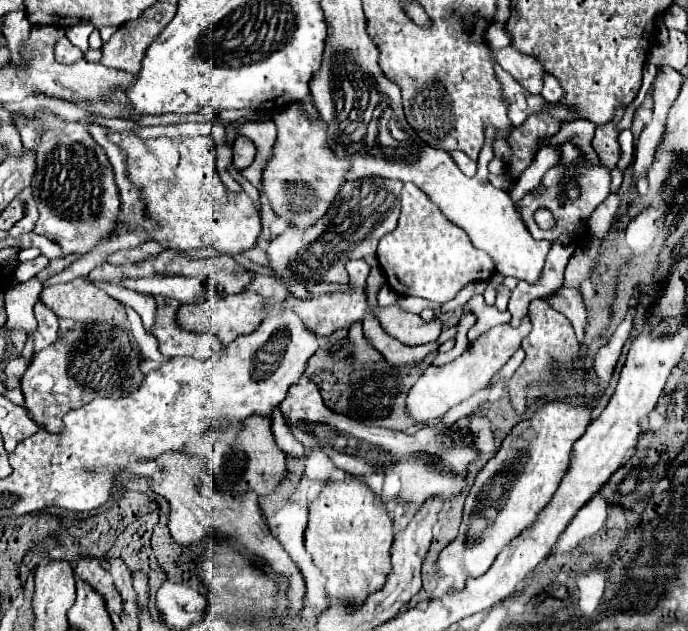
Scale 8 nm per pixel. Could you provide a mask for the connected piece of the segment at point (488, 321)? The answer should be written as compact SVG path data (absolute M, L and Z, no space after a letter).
M474 296L474 298L468 302L468 306L472 308L472 312L474 312L476 318L478 318L476 324L468 330L468 340L476 340L476 338L480 338L482 334L486 334L490 328L494 328L494 326L498 326L498 324L508 324L510 318L512 318L510 312L500 312L500 310L496 310L494 306L488 306L482 296Z

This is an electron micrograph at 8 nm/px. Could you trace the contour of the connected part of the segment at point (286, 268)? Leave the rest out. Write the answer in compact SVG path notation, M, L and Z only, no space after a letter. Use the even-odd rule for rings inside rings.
M364 178L356 182L348 182L342 186L334 206L330 206L328 214L318 220L310 230L294 230L286 228L284 234L274 238L268 248L268 266L272 274L252 272L252 282L244 292L256 292L264 298L264 306L276 306L290 298L290 286L284 280L292 280L296 284L306 282L338 282L348 284L348 272L344 268L348 258L364 258L376 252L376 246L382 236L390 234L398 222L398 194L402 182L400 180L382 180L382 178Z

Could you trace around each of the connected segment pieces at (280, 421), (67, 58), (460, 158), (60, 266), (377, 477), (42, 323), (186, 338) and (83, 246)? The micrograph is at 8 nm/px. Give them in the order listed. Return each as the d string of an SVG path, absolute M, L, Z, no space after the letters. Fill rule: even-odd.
M276 406L272 411L272 431L277 445L283 450L298 459L303 458L305 449L300 442L292 436L288 426L286 426L286 419Z
M62 38L58 44L56 44L56 60L60 64L74 64L78 60L84 60L84 52L76 46L70 44L68 38Z
M454 150L450 152L457 166L466 176L472 177L477 171L477 162L470 159L464 152Z
M68 254L68 256L62 256L62 258L54 258L54 260L50 260L50 264L36 276L39 280L48 280L50 276L66 270L70 264L74 264L76 260L80 260L80 256L82 256L82 254Z
M368 474L368 476L362 476L362 482L380 498L382 486L384 486L384 476L382 476L382 474Z
M40 302L34 306L34 316L38 320L38 332L46 344L54 344L58 340L58 316Z
M156 298L156 328L154 336L160 342L160 352L168 358L192 356L192 358L218 358L222 354L222 342L214 334L194 334L174 326L174 314L180 302L172 298Z
M38 108L32 116L20 112L20 136L24 148L38 150L34 198L38 202L40 220L34 232L56 240L62 250L72 250L70 240L74 240L74 252L94 250L100 240L110 238L118 228L122 200L114 182L114 168L86 126L60 120L50 110ZM36 128L42 128L42 132L36 132Z

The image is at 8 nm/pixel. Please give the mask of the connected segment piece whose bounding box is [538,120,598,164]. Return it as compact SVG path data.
M587 120L566 122L555 135L552 134L552 136L540 138L538 140L538 148L542 148L542 146L556 146L571 139L586 152L588 164L596 164L598 162L598 156L591 145L595 128L596 125Z

